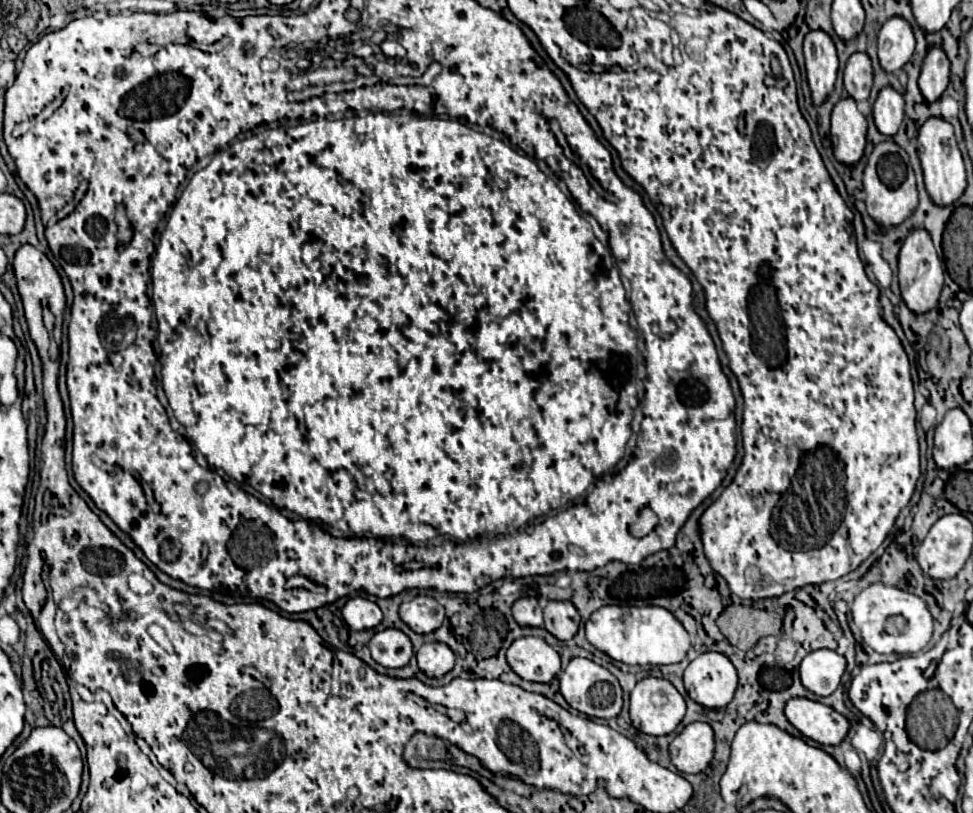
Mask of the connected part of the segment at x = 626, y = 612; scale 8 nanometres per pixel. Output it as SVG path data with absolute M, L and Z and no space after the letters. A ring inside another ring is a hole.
M603 606L603 610L591 614L585 630L587 640L597 650L629 666L677 664L687 656L687 650L691 648L689 634L681 622L669 610L663 610L659 606Z

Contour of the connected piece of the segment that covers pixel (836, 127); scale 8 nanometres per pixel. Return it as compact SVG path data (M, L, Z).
M843 98L831 114L831 142L835 158L845 166L855 166L867 146L867 120L857 110L855 100Z

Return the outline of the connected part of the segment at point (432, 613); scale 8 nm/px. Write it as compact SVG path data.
M417 596L401 604L399 616L415 634L431 634L443 624L445 608L431 596Z

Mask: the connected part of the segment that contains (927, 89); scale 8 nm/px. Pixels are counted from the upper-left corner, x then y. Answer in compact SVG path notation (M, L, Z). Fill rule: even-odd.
M931 46L927 50L919 76L919 88L927 102L937 102L943 96L943 92L949 86L949 74L951 74L949 58L941 48Z

